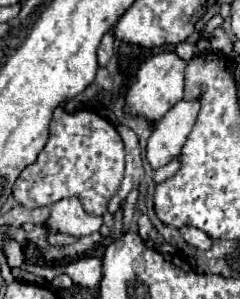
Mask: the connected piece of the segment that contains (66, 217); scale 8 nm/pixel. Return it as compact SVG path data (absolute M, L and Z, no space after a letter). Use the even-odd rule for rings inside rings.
M70 197L70 199L60 199L58 203L52 205L46 225L50 225L56 231L70 233L74 237L84 237L96 233L102 227L102 217L86 213L84 207L80 205L80 199Z

